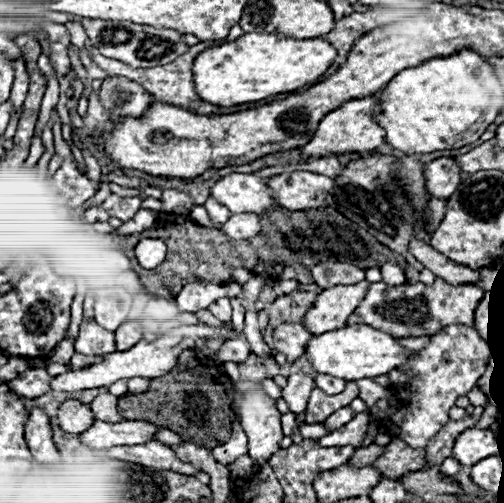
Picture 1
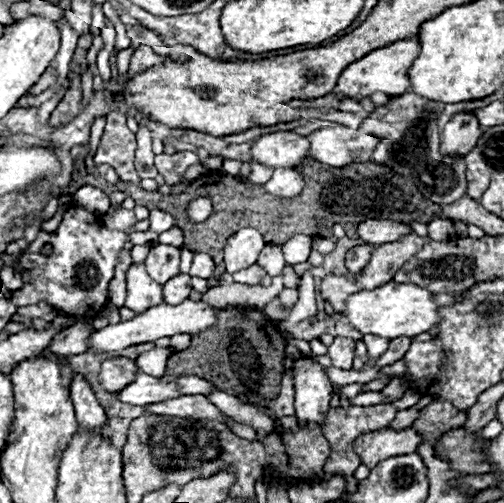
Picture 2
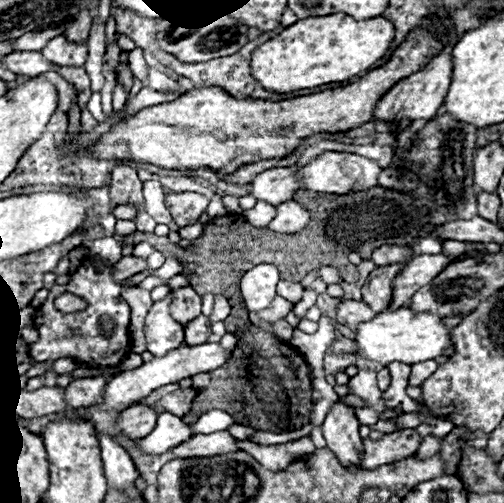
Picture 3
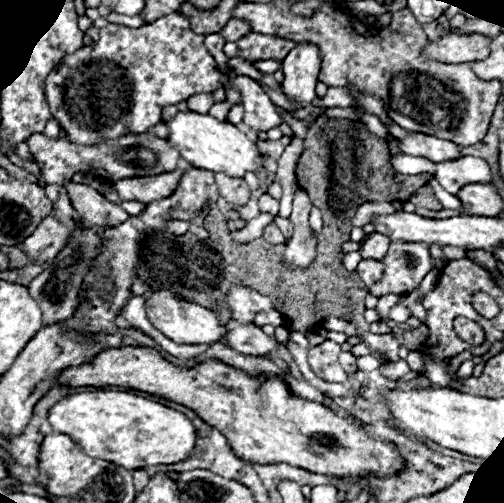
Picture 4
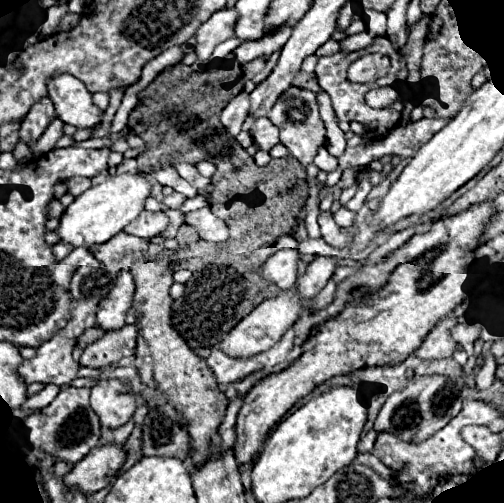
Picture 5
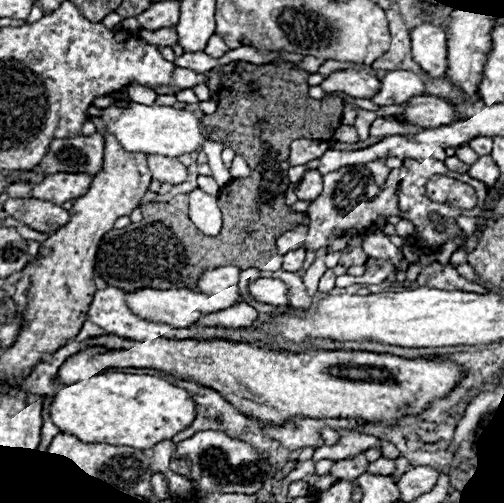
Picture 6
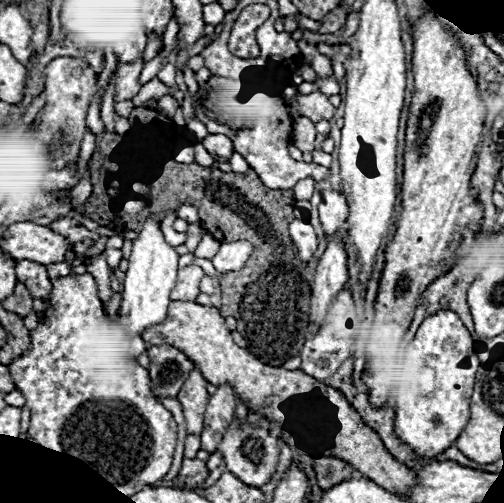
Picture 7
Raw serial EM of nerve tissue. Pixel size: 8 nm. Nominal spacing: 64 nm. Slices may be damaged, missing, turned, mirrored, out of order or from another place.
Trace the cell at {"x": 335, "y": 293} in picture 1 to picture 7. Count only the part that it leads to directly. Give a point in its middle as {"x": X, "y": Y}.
{"x": 193, "y": 396}

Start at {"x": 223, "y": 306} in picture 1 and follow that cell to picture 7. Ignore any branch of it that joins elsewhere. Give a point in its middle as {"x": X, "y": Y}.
{"x": 232, "y": 256}

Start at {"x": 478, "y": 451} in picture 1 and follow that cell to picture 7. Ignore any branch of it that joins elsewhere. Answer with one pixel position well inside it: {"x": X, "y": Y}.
{"x": 4, "y": 428}

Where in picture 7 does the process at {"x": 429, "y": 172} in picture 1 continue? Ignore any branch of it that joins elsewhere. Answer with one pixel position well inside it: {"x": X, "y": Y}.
{"x": 250, "y": 454}

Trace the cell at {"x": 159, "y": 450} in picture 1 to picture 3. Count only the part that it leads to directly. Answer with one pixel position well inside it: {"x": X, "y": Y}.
{"x": 220, "y": 443}

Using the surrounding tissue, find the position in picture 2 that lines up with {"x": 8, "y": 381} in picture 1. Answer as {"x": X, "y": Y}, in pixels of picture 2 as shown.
{"x": 56, "y": 337}

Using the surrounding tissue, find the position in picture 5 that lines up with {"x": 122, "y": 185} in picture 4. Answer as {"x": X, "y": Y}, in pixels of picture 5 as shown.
{"x": 105, "y": 317}

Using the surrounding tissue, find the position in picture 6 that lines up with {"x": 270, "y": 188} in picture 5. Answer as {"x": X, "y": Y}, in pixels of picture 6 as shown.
{"x": 275, "y": 228}

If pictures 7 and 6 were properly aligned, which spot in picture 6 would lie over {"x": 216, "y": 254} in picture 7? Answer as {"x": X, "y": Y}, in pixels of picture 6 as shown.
{"x": 202, "y": 194}

